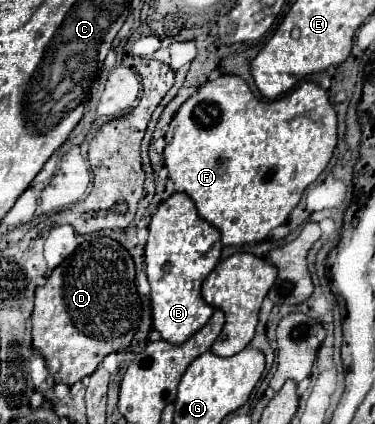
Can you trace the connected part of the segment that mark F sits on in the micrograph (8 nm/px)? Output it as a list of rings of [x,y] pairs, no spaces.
[[[220,75],[218,79],[208,81],[206,85],[202,85],[200,91],[196,95],[192,95],[178,109],[178,113],[172,119],[172,127],[174,127],[172,129],[172,137],[170,137],[170,141],[166,143],[166,149],[164,149],[164,165],[168,167],[168,177],[174,181],[176,191],[184,191],[186,195],[194,197],[194,203],[196,203],[198,213],[210,225],[218,227],[218,231],[222,233],[222,243],[224,245],[258,243],[258,241],[264,241],[272,233],[272,229],[280,227],[288,219],[288,215],[292,213],[292,209],[298,205],[298,201],[300,201],[302,193],[306,191],[306,187],[312,185],[318,179],[318,175],[326,169],[326,165],[330,163],[332,153],[336,149],[336,143],[338,143],[338,117],[336,117],[336,111],[334,111],[334,107],[330,103],[328,91],[322,89],[314,81],[304,81],[296,89],[292,89],[290,93],[286,93],[286,95],[282,95],[278,99],[258,99],[250,91],[248,83],[242,77],[238,77],[238,75]]]

